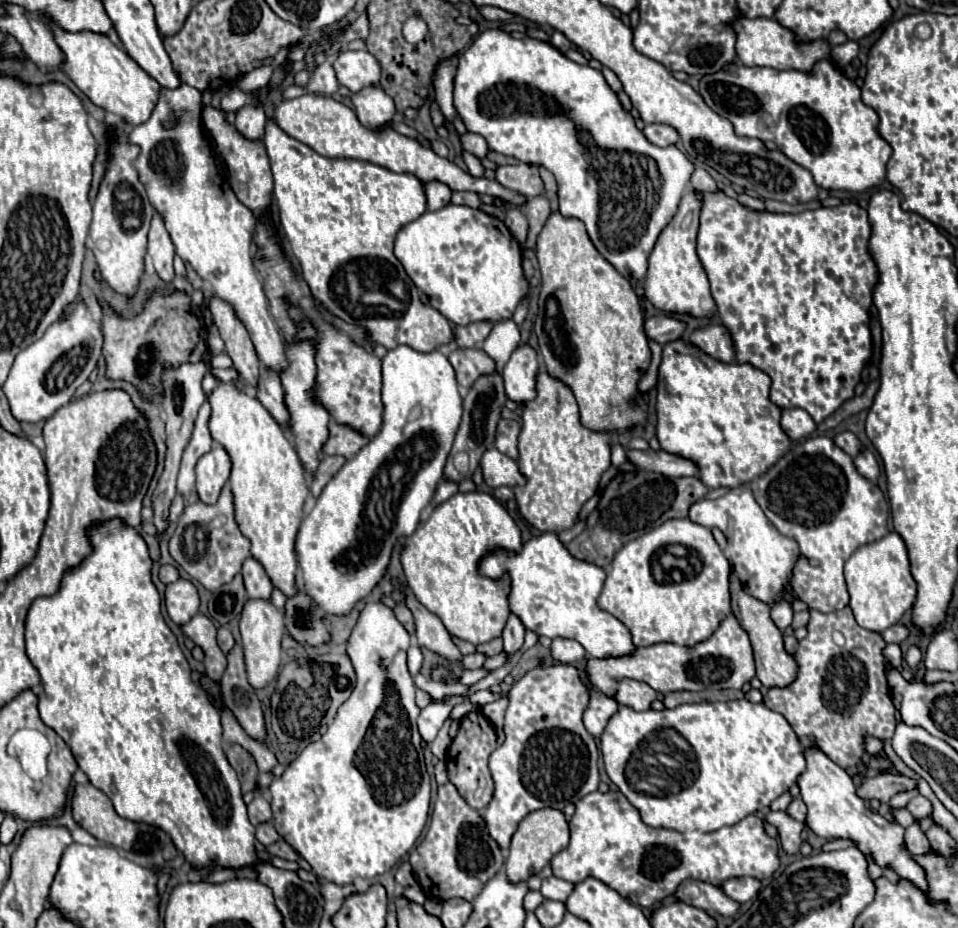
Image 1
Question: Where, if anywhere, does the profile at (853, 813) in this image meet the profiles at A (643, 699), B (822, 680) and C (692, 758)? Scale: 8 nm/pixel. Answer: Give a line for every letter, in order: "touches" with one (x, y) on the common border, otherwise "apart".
A: apart
B: touches (828, 758)
C: touches (805, 766)

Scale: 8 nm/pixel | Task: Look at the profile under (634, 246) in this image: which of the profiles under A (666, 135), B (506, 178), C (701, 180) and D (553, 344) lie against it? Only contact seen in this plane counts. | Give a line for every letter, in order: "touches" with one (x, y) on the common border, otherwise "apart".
A: touches (656, 144)
B: touches (528, 164)
C: touches (691, 175)
D: touches (592, 242)

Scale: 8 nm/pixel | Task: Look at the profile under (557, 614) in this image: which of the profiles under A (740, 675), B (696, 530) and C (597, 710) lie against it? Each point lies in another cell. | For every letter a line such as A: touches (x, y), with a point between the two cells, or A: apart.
A: touches (613, 657)
B: touches (613, 614)
C: apart

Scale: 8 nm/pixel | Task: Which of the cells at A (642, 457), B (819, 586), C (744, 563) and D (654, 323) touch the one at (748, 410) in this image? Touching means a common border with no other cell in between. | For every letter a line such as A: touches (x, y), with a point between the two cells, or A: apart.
A: touches (684, 457)
B: touches (771, 465)
C: touches (738, 486)
D: touches (672, 340)

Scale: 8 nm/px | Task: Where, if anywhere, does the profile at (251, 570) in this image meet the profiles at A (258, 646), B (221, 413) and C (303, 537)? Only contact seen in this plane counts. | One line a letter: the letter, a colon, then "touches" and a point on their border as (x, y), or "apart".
A: touches (258, 597)
B: touches (263, 568)
C: apart

